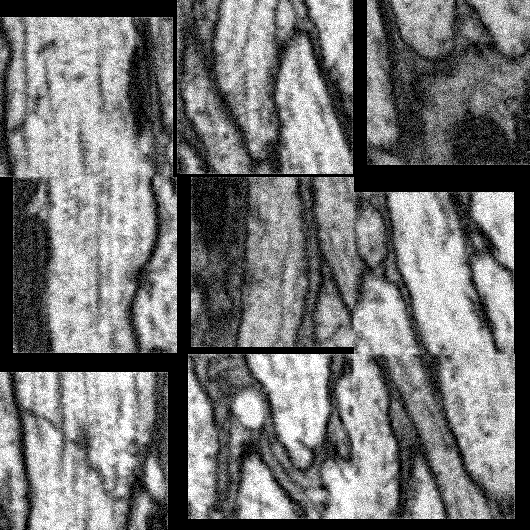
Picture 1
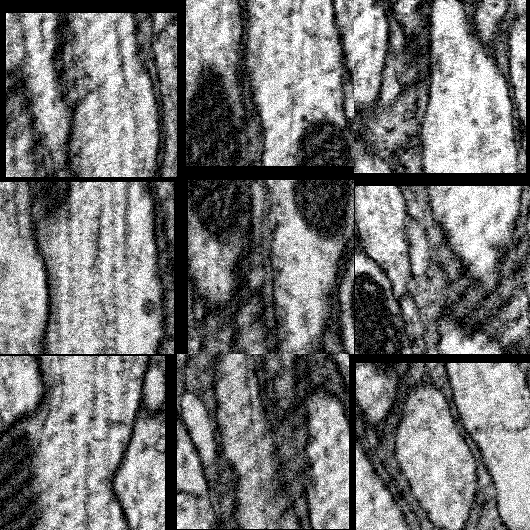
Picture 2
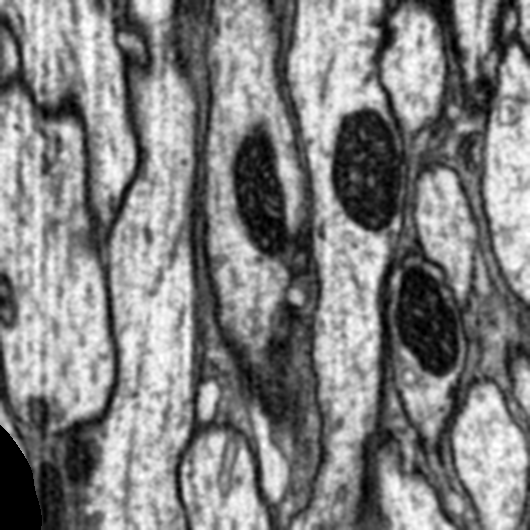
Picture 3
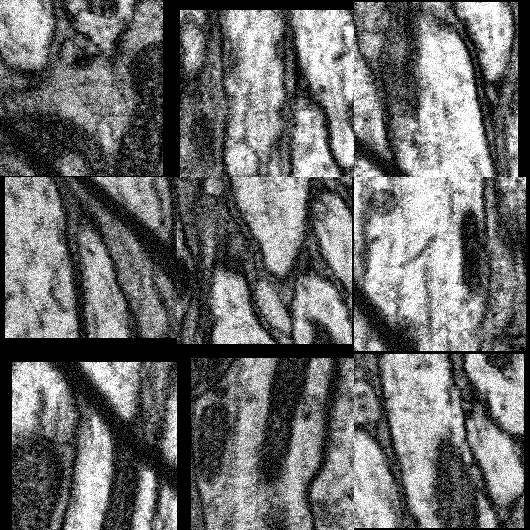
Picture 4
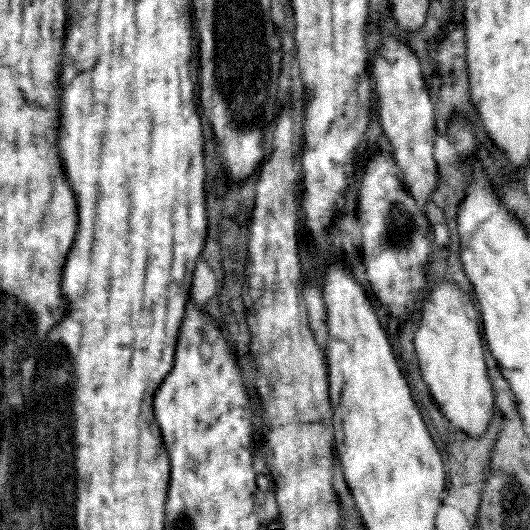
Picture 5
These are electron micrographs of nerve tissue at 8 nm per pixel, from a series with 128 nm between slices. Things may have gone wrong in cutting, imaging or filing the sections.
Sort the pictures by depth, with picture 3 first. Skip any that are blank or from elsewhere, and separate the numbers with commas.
3, 2, 5, 1, 4

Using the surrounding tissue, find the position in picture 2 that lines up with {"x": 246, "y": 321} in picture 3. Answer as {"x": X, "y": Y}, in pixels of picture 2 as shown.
{"x": 203, "y": 342}

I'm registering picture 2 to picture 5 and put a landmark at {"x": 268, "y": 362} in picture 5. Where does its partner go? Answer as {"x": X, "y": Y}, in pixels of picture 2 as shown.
{"x": 236, "y": 427}

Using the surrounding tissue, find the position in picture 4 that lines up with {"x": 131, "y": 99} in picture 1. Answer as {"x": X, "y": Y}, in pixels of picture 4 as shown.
{"x": 466, "y": 283}

